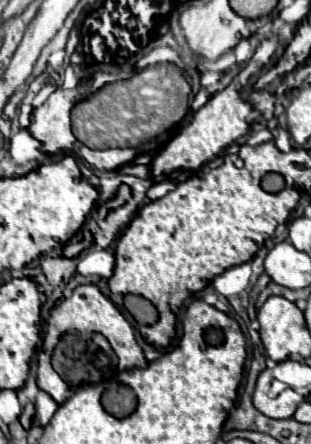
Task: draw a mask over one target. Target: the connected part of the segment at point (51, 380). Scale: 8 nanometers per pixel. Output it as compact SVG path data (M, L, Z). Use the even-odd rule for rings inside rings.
M45 352L39 354L37 386L39 386L41 390L45 390L55 402L65 402L65 398L67 398L69 386L67 386L65 380L53 370L53 366L49 364L49 354L45 354Z

